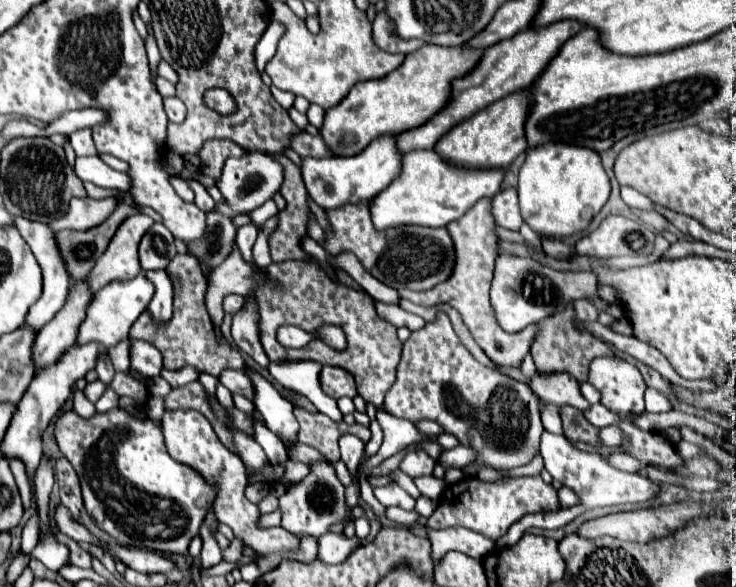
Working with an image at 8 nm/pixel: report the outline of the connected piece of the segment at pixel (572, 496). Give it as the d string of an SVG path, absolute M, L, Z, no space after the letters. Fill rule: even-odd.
M562 486L562 488L558 490L558 498L560 498L562 508L568 508L568 506L574 506L574 504L580 504L576 492L572 492L568 486Z

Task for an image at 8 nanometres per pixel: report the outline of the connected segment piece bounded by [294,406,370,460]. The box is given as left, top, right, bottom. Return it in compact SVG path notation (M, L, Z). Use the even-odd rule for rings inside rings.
M300 406L294 408L294 416L300 424L298 430L298 440L302 444L308 444L316 450L320 450L326 458L338 460L340 450L338 450L338 438L342 434L356 434L364 444L370 440L370 430L360 424L344 424L344 422L334 422L328 416L322 416L320 412L308 412Z

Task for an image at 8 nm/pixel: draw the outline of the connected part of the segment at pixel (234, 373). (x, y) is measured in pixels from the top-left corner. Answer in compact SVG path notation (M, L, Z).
M222 370L222 374L218 376L218 380L232 392L232 394L242 394L248 400L254 398L252 394L252 384L250 378L246 376L246 372L242 370Z

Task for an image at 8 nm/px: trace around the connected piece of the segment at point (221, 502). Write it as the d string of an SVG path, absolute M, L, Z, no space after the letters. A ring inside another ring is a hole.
M178 410L178 412L164 412L162 416L162 434L164 434L164 442L168 448L168 454L184 464L194 468L210 486L214 486L216 498L214 498L214 514L220 522L228 524L234 532L234 538L242 540L244 544L248 544L252 550L260 552L260 554L270 554L270 552L282 552L282 550L294 550L298 546L298 538L290 536L290 532L286 532L284 528L258 528L256 522L260 518L258 506L252 504L246 496L244 496L244 488L248 484L248 476L246 476L246 468L242 464L242 460L228 452L228 448L222 446L222 442L218 440L218 436L214 436L214 428L210 428L210 422L196 410Z

